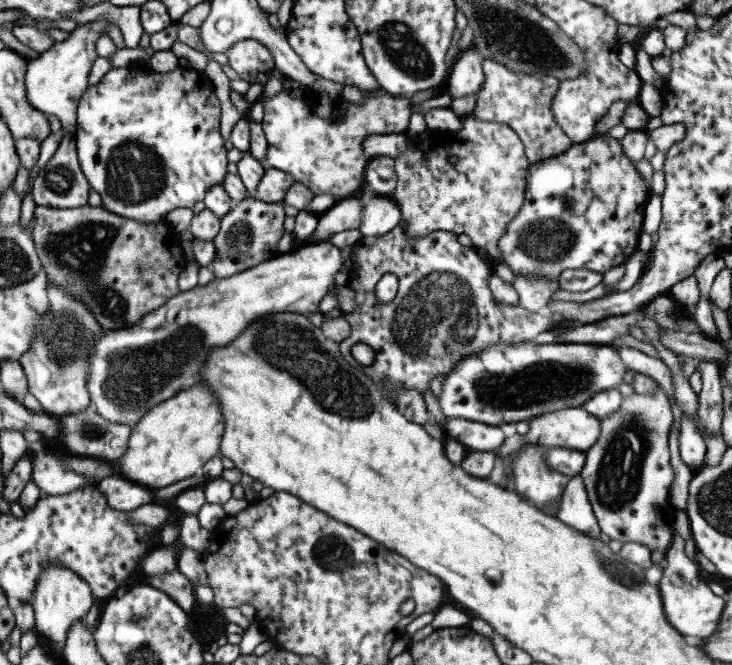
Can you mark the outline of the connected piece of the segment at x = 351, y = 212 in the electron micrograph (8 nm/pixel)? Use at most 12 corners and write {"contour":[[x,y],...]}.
{"contour":[[363,198],[336,200],[317,215],[313,234],[298,245],[358,229]]}

